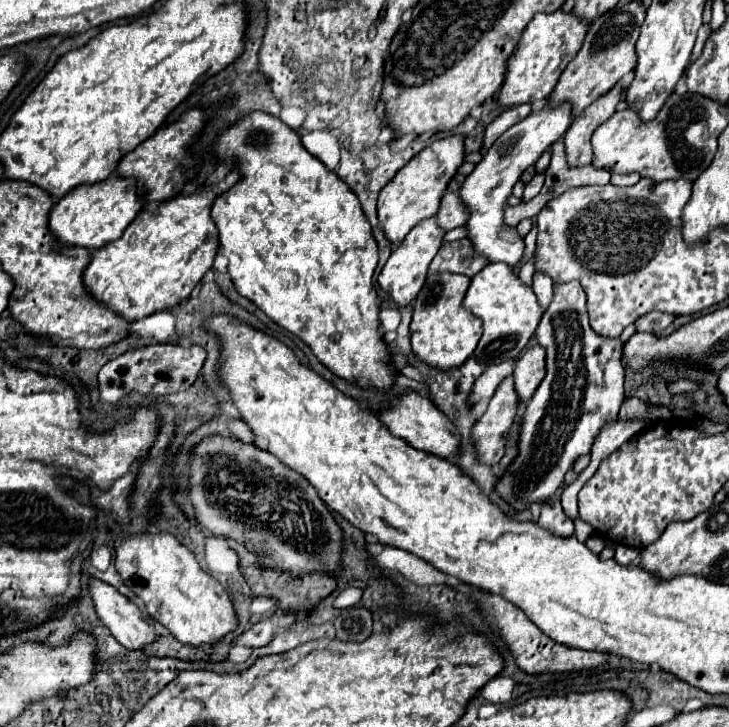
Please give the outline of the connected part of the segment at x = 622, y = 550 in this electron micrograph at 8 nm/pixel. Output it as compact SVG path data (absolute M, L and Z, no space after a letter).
M616 546L616 562L628 566L628 564L634 564L638 560L638 554L640 550L634 550L634 548L628 548L628 546Z

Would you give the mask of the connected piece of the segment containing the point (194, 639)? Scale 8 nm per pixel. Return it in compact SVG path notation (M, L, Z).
M142 534L116 540L116 570L124 584L140 594L148 614L182 644L214 644L238 628L238 616L224 586L206 574L196 556L172 534Z

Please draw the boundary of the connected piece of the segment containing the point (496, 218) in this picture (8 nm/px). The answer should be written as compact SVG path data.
M568 102L552 108L546 104L542 110L532 112L528 118L508 128L508 132L504 132L494 142L494 146L488 148L488 152L484 154L482 162L474 168L474 172L466 176L466 182L460 188L460 198L470 208L470 220L466 224L470 232L468 238L474 244L474 248L480 254L484 254L490 262L504 262L510 268L522 262L524 240L518 236L514 228L506 228L502 224L506 198L512 194L512 186L520 180L520 174L528 166L534 166L536 160L542 156L542 152L550 148L560 136L566 134L570 122L572 122L572 108Z

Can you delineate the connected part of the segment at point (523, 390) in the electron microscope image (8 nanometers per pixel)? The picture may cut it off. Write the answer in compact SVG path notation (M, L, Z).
M540 344L530 346L516 362L514 382L520 402L528 402L546 376L546 352Z

